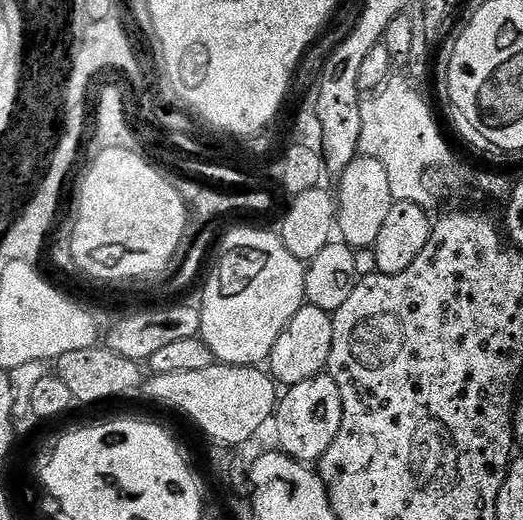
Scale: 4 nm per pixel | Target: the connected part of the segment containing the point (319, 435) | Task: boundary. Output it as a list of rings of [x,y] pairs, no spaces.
[[[324,372],[309,380],[301,380],[301,384],[290,387],[284,394],[287,395],[278,399],[273,415],[273,427],[275,426],[275,434],[280,442],[278,445],[282,453],[288,454],[297,462],[318,463],[319,459],[325,456],[325,452],[329,452],[333,440],[337,440],[337,432],[341,432],[341,388],[330,373]]]

